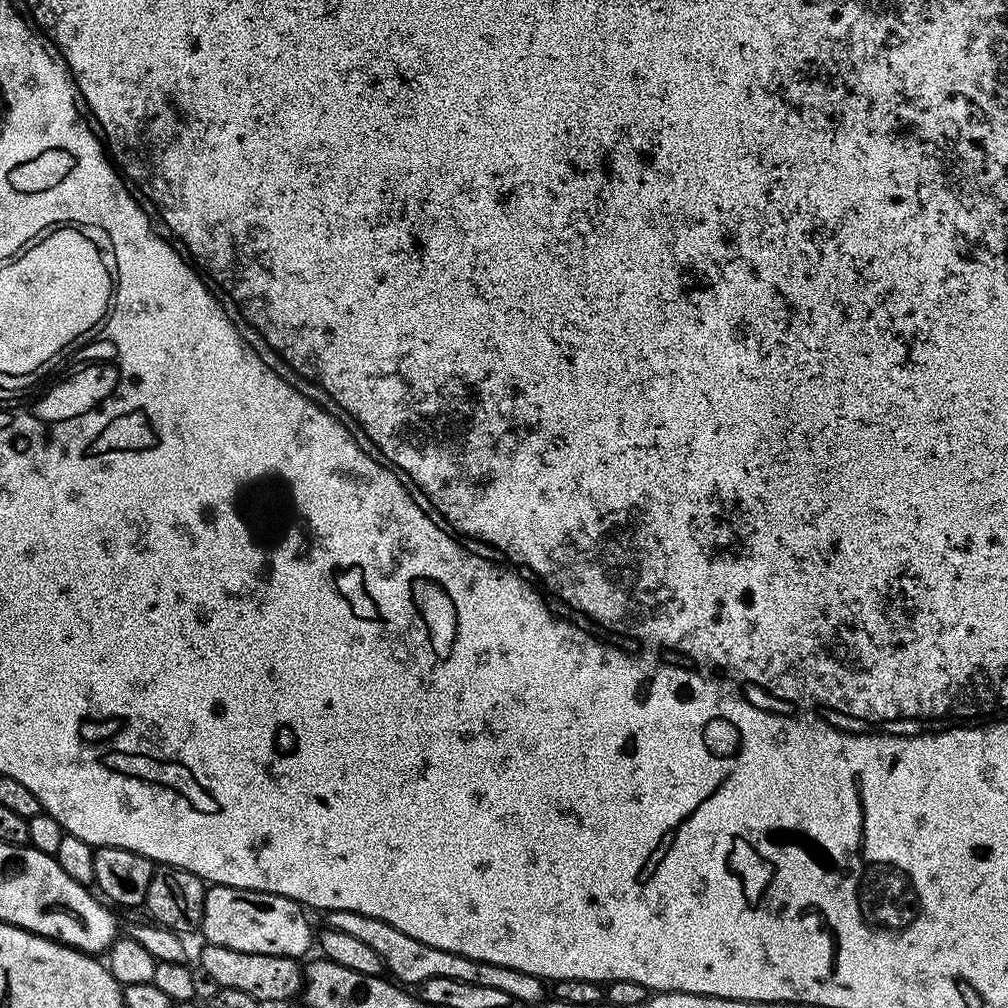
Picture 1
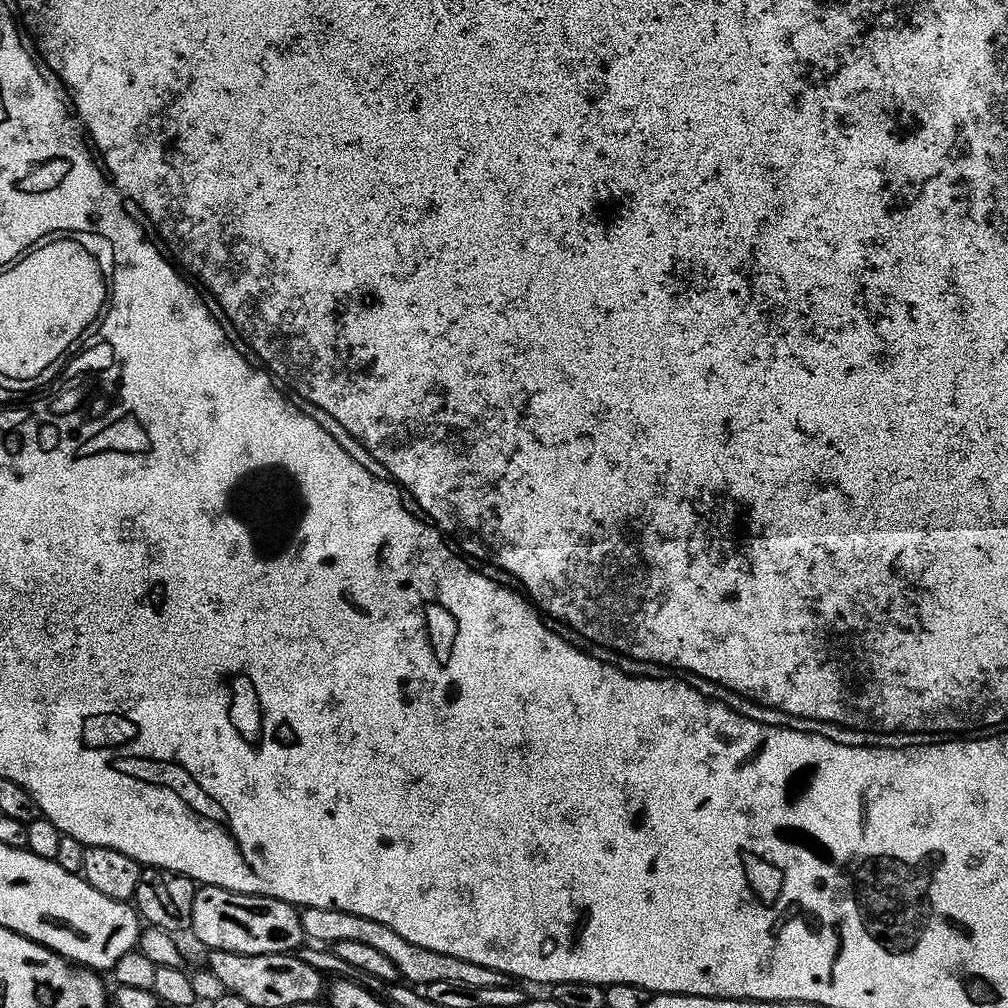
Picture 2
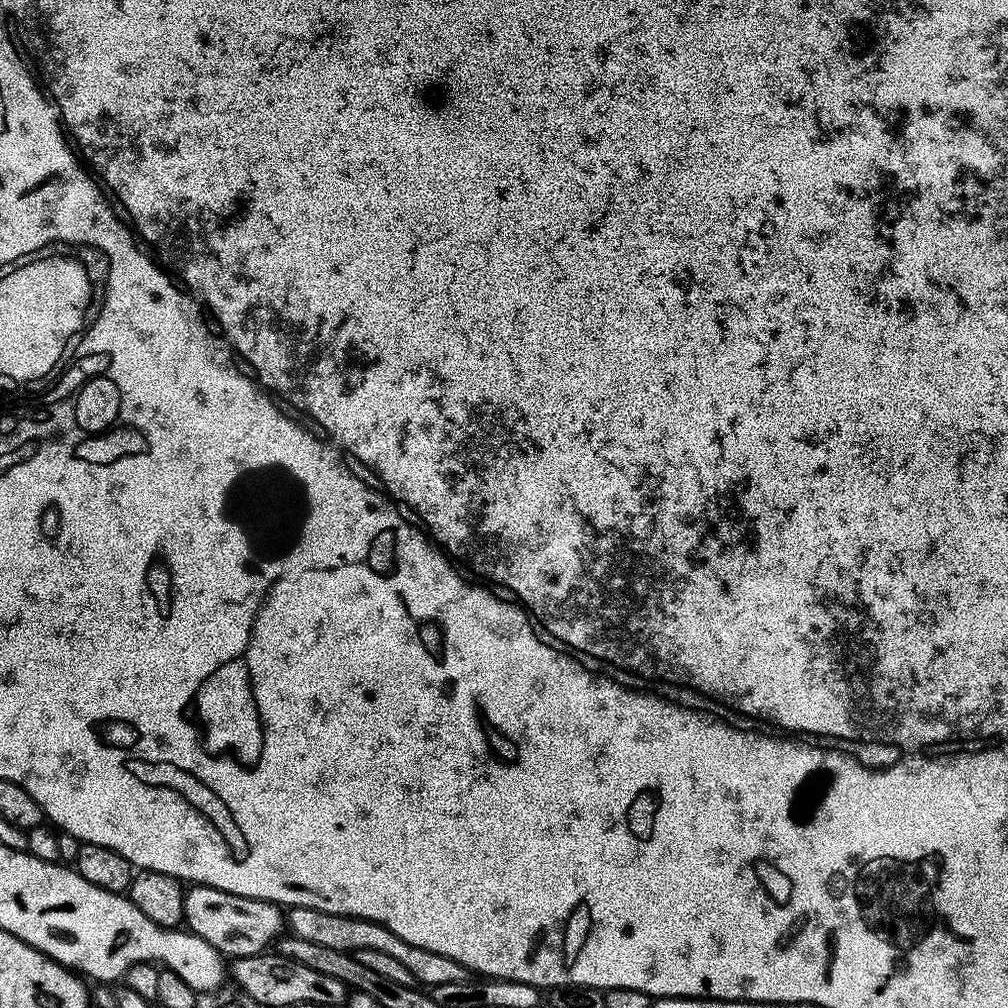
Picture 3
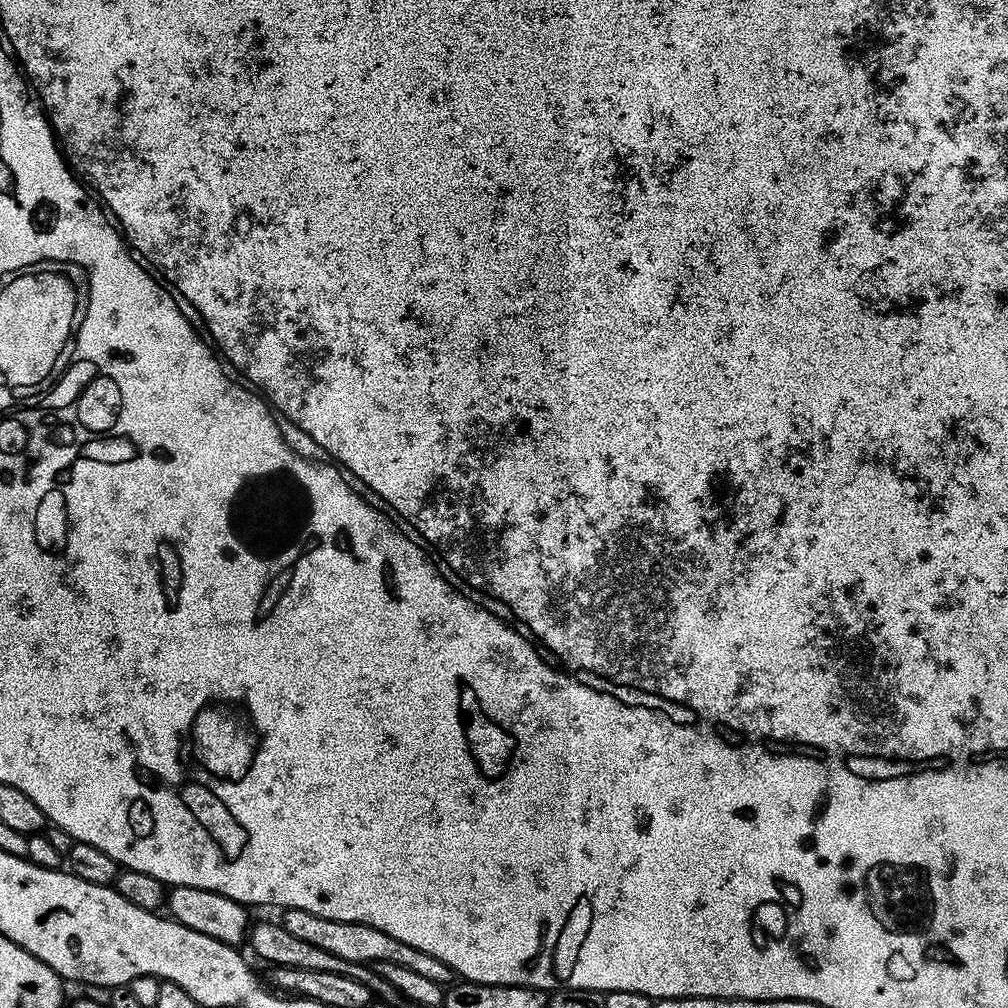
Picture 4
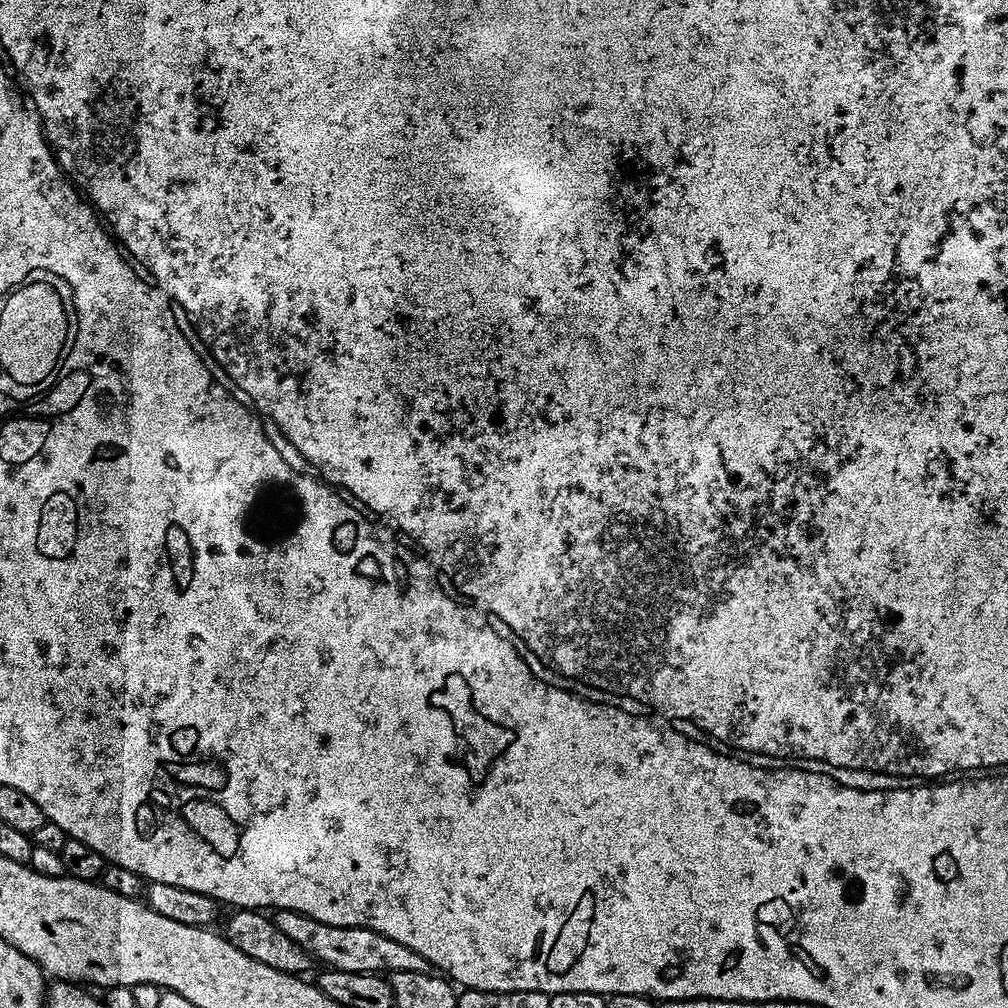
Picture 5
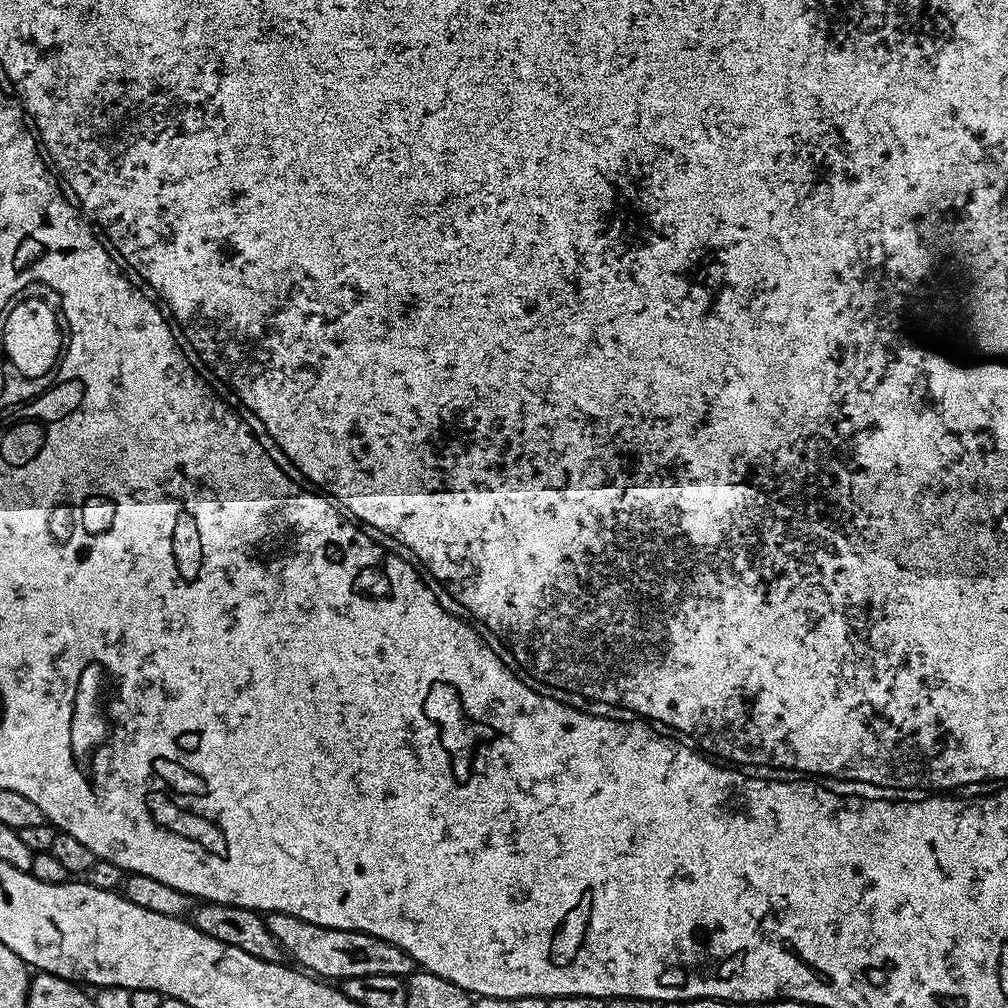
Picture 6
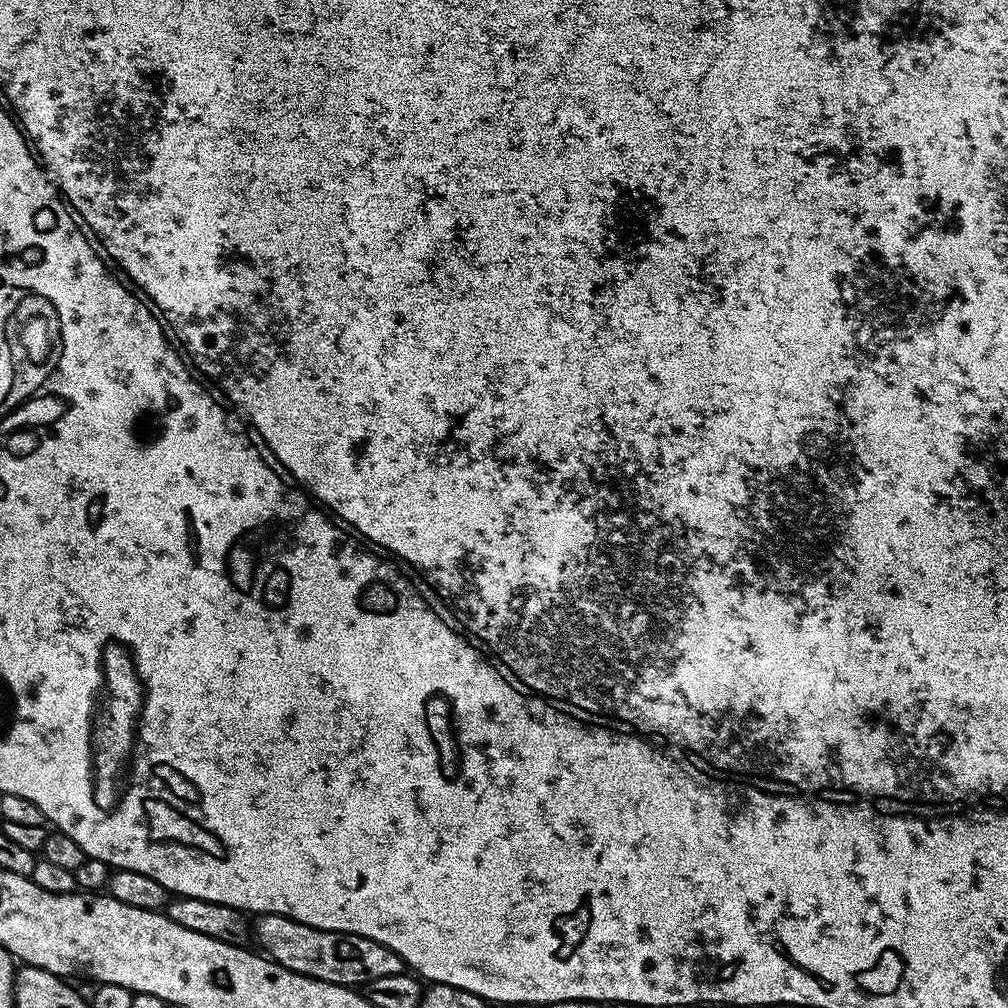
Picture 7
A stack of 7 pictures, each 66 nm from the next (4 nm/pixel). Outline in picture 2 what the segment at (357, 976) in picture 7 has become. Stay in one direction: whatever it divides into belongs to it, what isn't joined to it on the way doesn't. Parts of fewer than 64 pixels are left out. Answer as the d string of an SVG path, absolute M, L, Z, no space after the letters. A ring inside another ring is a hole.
M300 908L299 914L302 930L309 941L320 946L331 946L347 941L375 946L382 954L386 954L386 958L390 958L390 962L394 962L401 977L413 986L423 986L430 982L462 982L466 986L475 988L510 984L510 978L504 972L494 970L490 966L478 966L478 962L466 962L462 958L454 958L454 954L438 954L438 950L426 950L426 946L414 946L414 942L406 942L406 938L390 930L390 926L382 926L382 922L374 922L358 914L325 908Z

